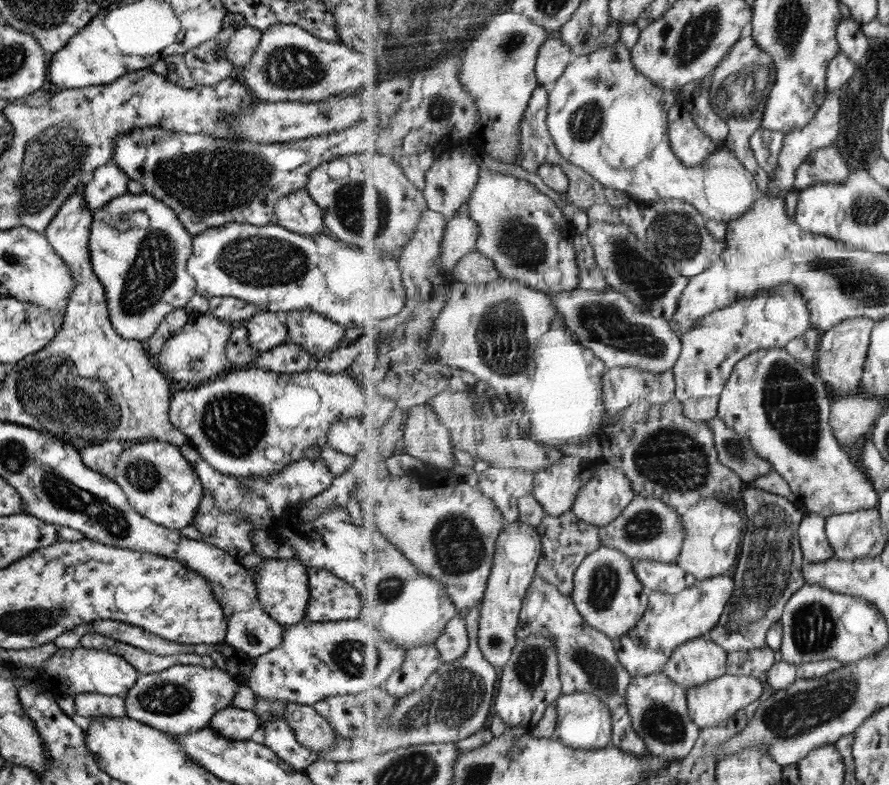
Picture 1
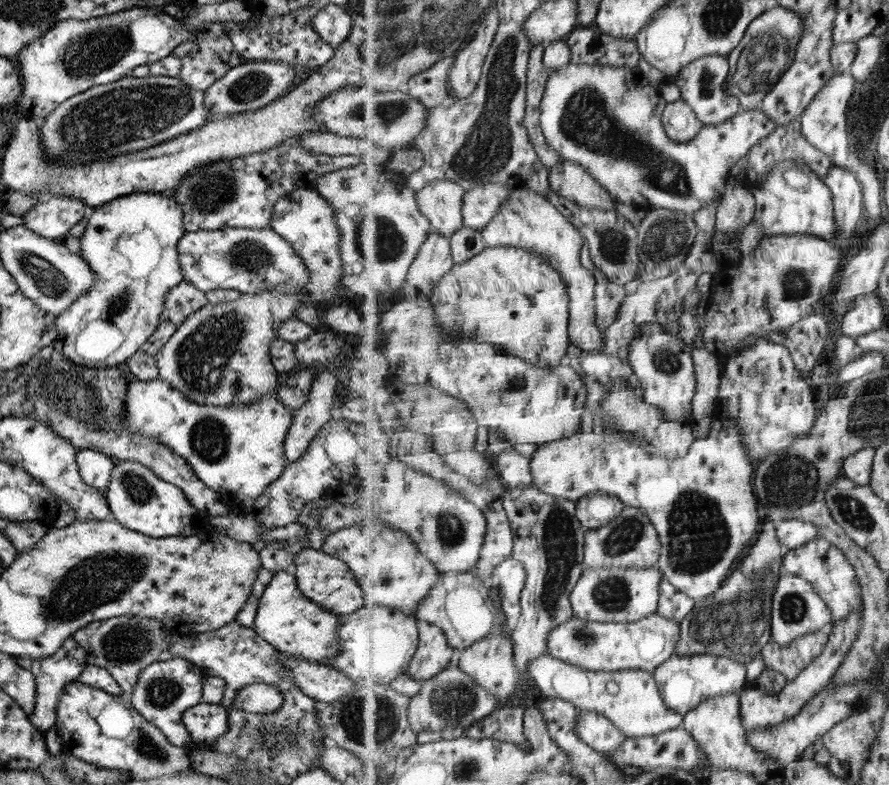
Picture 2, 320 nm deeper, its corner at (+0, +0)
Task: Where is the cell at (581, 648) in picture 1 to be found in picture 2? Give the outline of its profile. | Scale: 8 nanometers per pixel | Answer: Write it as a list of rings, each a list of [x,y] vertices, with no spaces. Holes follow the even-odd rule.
[[[511,556],[496,568],[490,580],[491,588],[499,588],[503,596],[502,610],[514,629],[521,616],[521,593],[525,588],[527,571],[522,562]]]

